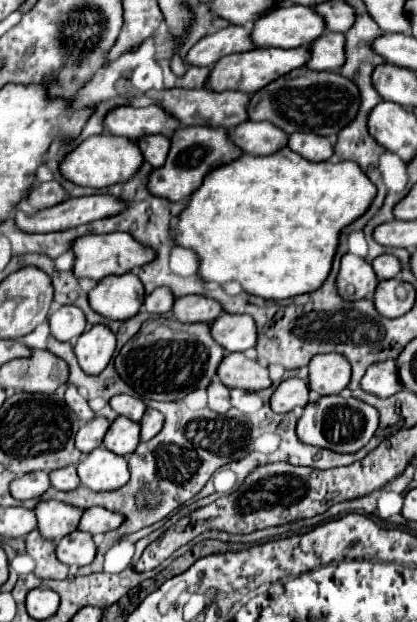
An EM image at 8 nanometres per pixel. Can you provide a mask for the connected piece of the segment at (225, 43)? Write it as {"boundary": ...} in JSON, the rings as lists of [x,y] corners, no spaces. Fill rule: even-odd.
{"boundary":[[[228,26],[214,34],[204,36],[198,44],[192,46],[186,60],[194,66],[214,66],[220,58],[234,52],[254,50],[254,42],[250,38],[252,30],[244,26]]]}

